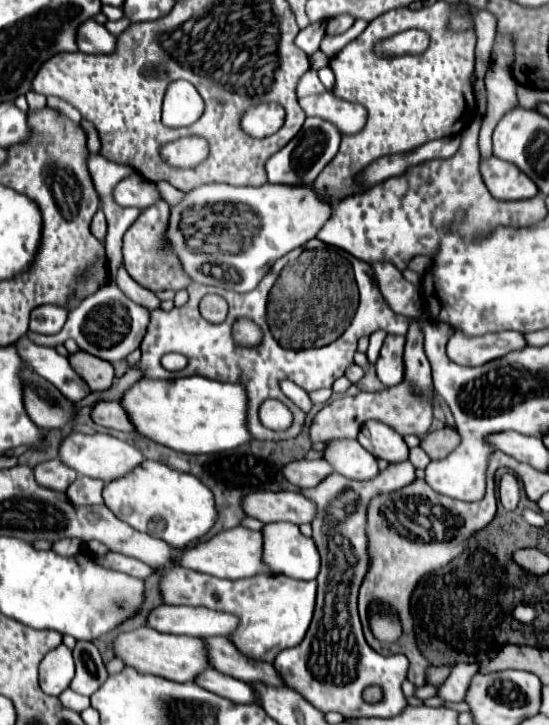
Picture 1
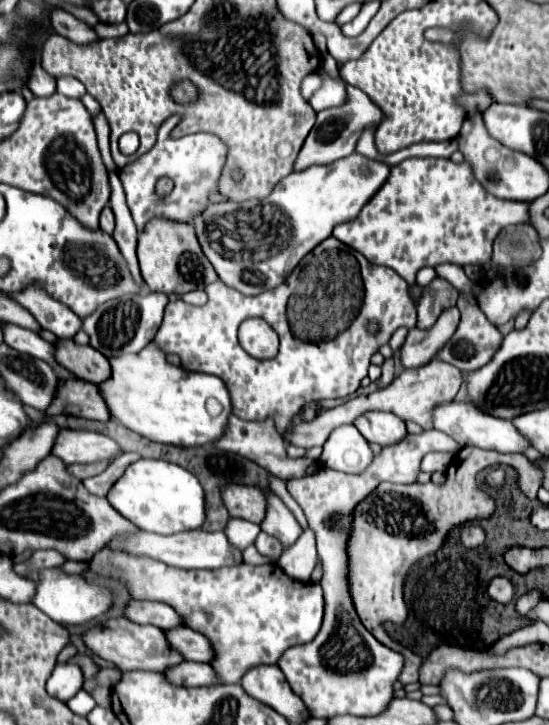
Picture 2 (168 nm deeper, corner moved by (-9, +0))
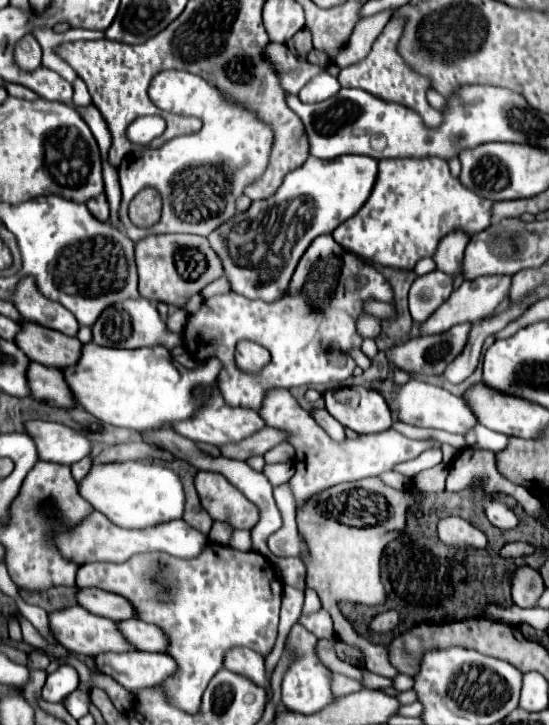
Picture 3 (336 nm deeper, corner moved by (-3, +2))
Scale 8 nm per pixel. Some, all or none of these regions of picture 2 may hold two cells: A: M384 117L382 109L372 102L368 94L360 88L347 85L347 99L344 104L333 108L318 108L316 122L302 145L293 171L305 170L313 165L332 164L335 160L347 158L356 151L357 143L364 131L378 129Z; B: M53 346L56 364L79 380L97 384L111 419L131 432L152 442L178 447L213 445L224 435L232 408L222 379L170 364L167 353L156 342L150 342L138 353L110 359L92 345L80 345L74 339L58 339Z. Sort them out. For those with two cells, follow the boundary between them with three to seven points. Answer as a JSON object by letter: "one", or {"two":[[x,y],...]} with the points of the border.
{"A":"one","B":{"two":[[109,359],[109,376],[97,384]]}}

